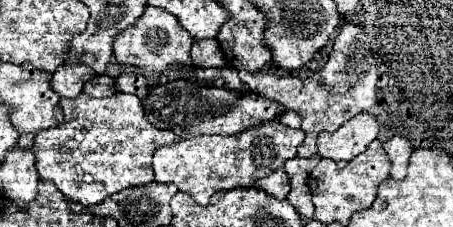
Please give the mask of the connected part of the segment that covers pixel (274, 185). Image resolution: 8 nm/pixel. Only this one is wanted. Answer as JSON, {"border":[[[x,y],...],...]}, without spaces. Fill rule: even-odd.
{"border":[[[280,168],[278,172],[272,172],[270,176],[258,180],[256,186],[262,188],[262,190],[266,190],[268,194],[272,194],[278,200],[286,200],[288,192],[290,192],[290,178],[288,178],[286,170]]]}

